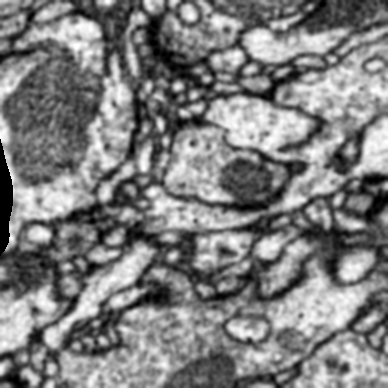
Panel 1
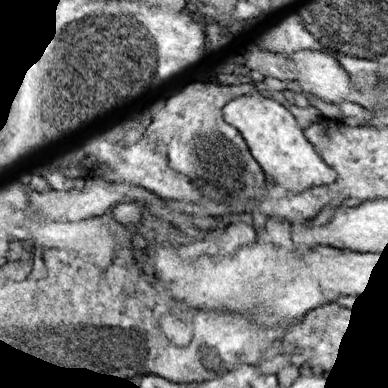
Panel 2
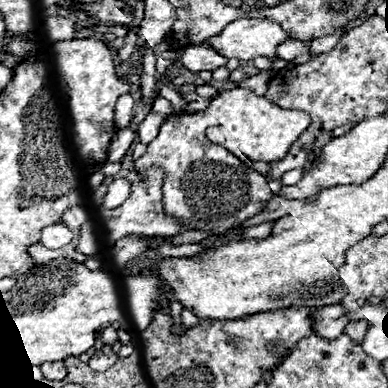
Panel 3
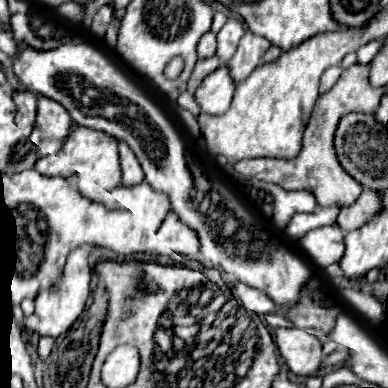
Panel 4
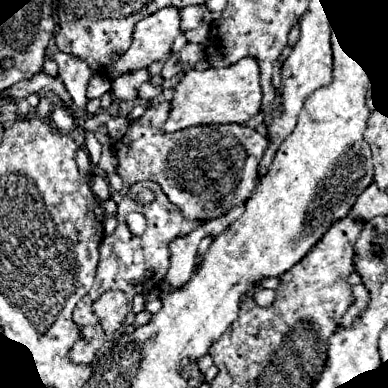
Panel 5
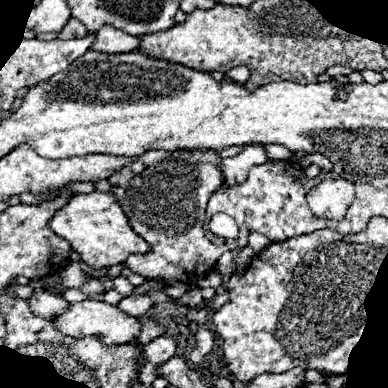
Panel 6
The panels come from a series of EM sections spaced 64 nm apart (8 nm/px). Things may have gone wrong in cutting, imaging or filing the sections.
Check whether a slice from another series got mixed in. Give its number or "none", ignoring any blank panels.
4

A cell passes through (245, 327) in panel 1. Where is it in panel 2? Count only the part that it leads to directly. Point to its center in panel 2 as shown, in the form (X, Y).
(178, 333)

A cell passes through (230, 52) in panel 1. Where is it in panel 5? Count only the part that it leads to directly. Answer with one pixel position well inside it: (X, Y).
(127, 87)

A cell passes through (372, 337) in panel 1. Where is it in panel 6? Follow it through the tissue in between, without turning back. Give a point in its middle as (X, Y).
(73, 28)

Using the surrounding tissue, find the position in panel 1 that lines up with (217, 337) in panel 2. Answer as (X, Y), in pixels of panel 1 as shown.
(293, 320)

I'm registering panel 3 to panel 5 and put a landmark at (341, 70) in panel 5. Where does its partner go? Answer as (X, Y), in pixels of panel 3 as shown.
(370, 185)

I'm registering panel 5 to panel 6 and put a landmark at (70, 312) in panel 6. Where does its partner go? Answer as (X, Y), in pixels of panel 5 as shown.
(165, 33)

